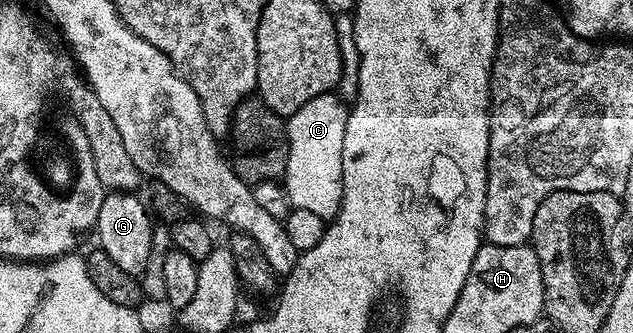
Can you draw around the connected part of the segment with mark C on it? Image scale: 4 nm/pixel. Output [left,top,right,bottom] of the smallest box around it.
[281,94,348,222]

